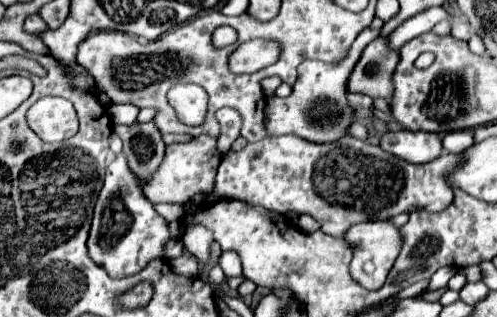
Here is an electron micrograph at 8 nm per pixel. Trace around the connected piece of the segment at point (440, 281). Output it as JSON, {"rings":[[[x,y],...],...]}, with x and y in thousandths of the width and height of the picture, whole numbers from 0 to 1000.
{"rings":[[[905,839],[881,849],[865,877],[861,918],[873,918],[897,905],[901,886],[918,864],[918,858],[920,849]]]}

